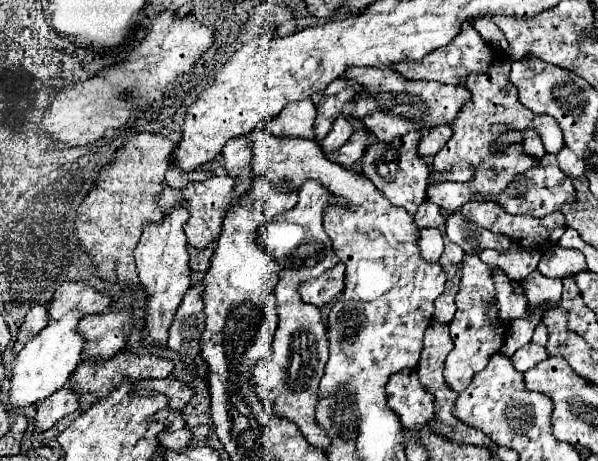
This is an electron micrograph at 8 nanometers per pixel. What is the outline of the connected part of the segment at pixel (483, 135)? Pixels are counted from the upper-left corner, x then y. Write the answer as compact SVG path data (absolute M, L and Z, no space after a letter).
M497 58L491 64L487 74L469 76L465 80L465 86L471 90L473 96L465 104L465 108L461 108L461 116L451 124L453 136L449 138L445 148L441 148L441 152L433 158L433 170L435 172L447 172L457 162L467 160L473 164L471 166L473 168L473 180L469 180L469 182L443 180L443 182L433 182L427 186L427 200L437 204L441 208L441 212L445 212L445 214L457 212L467 202L473 202L475 200L473 196L477 196L477 194L481 194L483 198L489 198L489 196L493 198L493 196L501 194L501 190L517 174L527 172L529 168L541 164L541 160L524 154L521 145L517 144L509 146L499 154L494 154L489 142L499 134L497 128L501 124L507 128L559 128L559 124L551 116L533 114L517 100L517 88L509 80L509 70L511 70L511 62L507 58Z

